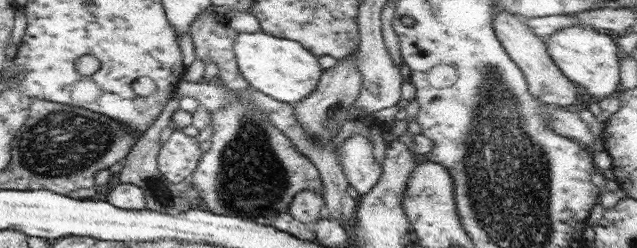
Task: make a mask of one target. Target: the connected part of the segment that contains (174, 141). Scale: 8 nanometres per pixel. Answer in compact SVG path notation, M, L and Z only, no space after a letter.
M179 129L160 148L158 169L168 181L178 183L196 170L202 154L195 137L188 137Z

